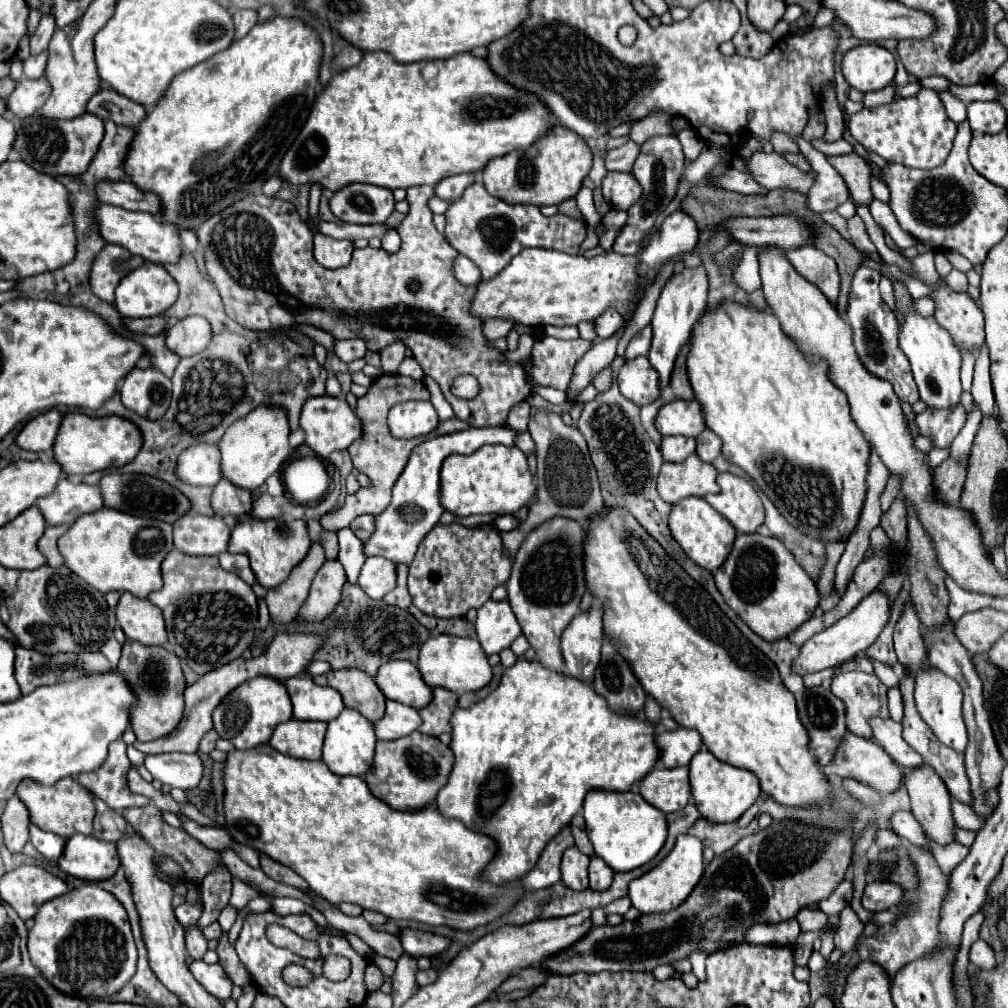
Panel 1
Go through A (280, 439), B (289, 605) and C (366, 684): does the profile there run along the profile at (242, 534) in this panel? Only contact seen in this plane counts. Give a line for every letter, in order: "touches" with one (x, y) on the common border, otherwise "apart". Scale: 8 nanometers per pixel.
A: apart
B: touches (293, 568)
C: apart

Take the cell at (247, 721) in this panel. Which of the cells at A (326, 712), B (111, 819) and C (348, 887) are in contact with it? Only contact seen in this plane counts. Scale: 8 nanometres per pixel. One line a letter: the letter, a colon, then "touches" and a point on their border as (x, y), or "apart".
A: touches (289, 697)
B: apart
C: touches (252, 747)

